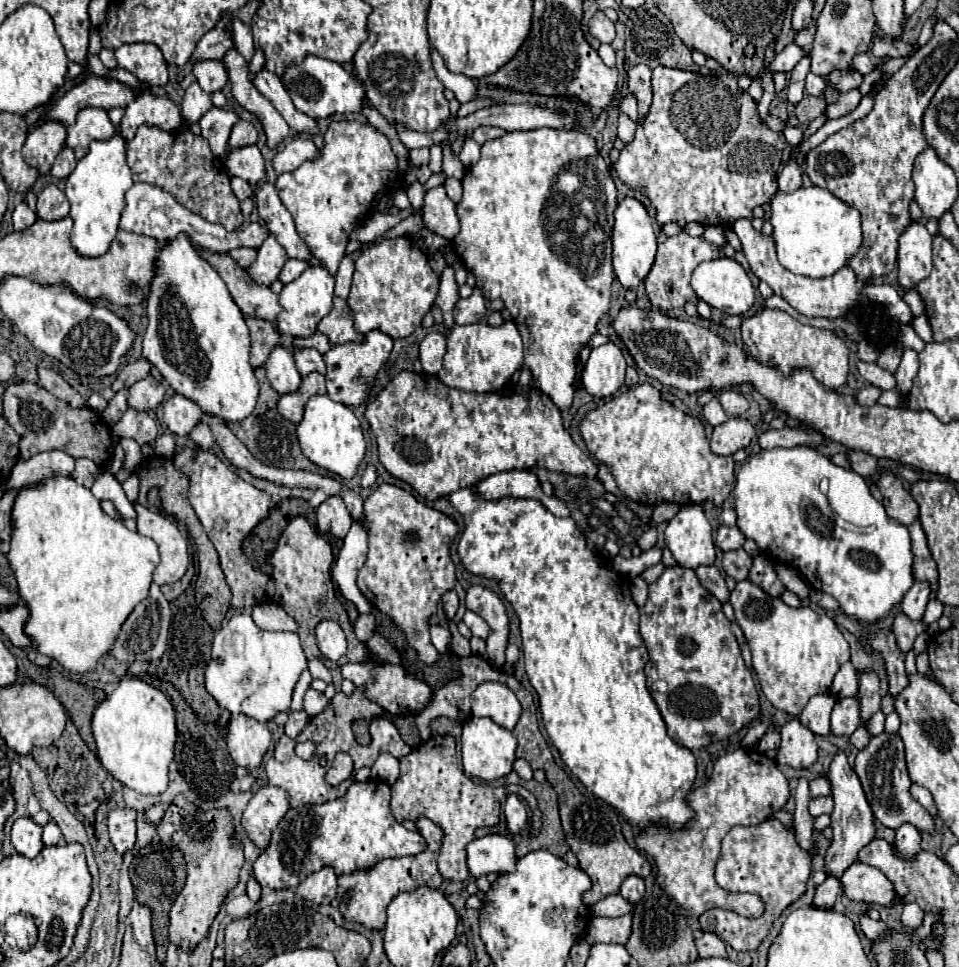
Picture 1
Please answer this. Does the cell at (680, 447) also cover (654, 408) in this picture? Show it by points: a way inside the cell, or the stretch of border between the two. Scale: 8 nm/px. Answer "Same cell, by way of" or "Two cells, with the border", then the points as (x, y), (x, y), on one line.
Same cell, by way of (668, 436)

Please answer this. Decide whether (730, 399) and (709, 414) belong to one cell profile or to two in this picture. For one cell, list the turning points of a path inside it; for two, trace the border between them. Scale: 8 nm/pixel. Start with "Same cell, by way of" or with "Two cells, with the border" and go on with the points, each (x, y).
Two cells, with the border (716, 397), (719, 399), (719, 402), (721, 403), (721, 406), (723, 407), (723, 410), (725, 411), (725, 414), (727, 414), (728, 417)

